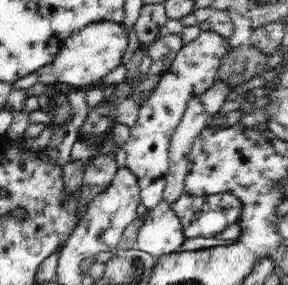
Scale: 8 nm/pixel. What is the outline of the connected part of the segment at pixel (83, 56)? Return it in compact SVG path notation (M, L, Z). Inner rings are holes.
M99 21L65 38L50 66L58 82L86 89L122 64L121 60L127 52L126 48L129 48L129 44L127 43L127 28L123 26L123 23Z

